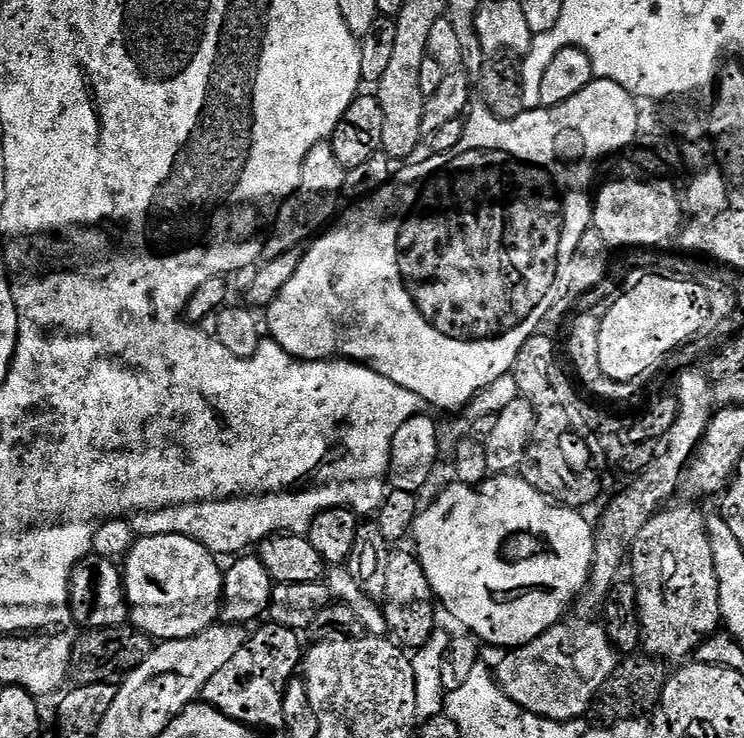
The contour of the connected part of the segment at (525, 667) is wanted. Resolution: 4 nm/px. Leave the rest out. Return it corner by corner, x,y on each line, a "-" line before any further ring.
568,622
555,624
538,638
530,643
523,644
521,648
505,651
500,665
495,665
494,679
500,689
511,698
522,710
530,714
538,714
547,720
579,720
589,715
592,699
598,694
602,682
610,678
616,669
618,653
610,642
608,629
600,622
580,622
571,628

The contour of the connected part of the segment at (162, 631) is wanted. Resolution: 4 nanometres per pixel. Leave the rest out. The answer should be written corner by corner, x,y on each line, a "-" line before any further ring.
177,532
161,536
140,536
122,564
124,593
128,595
131,623
156,642
188,639
206,631
221,619
224,572
219,563
221,561
209,548
191,540
189,536
180,536

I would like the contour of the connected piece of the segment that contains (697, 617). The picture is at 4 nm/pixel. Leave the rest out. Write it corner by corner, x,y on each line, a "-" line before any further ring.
665,507
658,519
642,526
630,549
630,568
632,564
643,651
665,662
684,662
707,636
721,627
720,595
705,521
702,516
700,520
696,508
672,507

